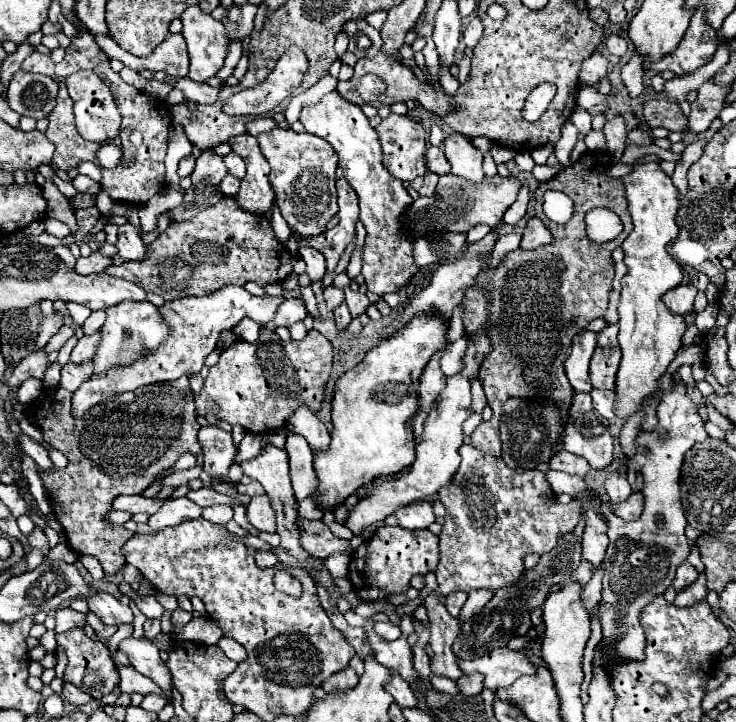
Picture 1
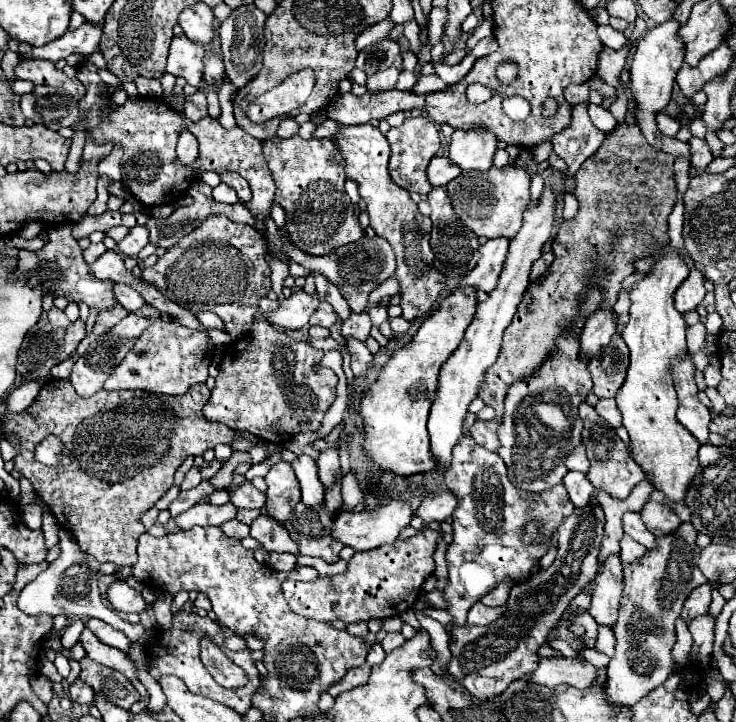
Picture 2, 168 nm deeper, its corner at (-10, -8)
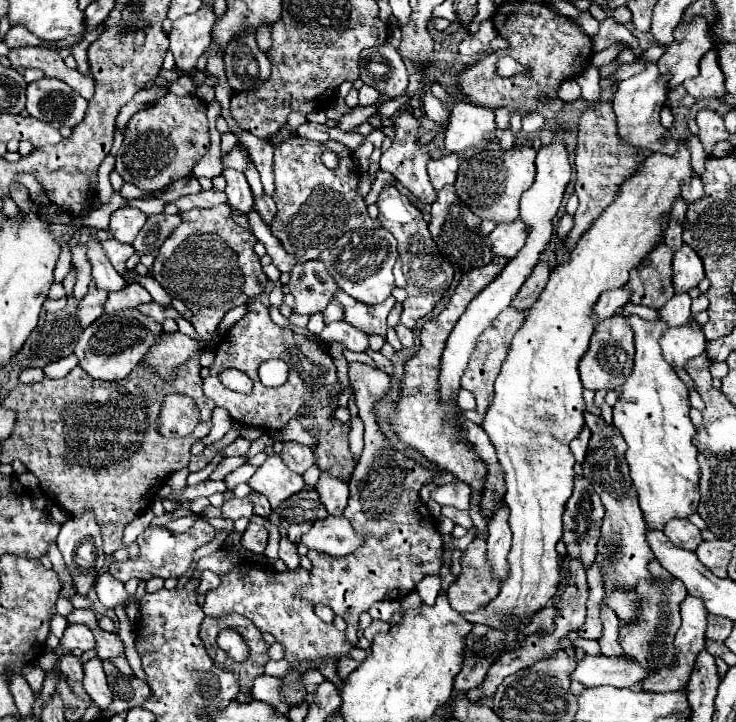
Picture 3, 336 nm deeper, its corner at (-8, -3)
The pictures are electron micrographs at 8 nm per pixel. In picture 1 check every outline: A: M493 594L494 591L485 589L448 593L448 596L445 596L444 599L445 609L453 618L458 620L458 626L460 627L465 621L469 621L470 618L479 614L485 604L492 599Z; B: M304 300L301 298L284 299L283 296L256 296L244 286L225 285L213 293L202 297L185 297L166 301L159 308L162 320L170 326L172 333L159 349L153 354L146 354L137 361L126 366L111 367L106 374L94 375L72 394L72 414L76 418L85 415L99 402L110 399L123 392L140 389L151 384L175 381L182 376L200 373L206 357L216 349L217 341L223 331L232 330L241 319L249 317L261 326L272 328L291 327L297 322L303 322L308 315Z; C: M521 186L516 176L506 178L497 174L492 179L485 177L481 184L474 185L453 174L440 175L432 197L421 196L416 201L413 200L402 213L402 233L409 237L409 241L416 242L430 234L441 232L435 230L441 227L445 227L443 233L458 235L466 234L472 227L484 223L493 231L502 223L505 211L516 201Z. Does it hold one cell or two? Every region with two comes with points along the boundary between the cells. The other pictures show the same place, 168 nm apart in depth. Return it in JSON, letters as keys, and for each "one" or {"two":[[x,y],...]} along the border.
{"A":{"two":[[468,592],[462,605],[457,618]]},"B":{"two":[[284,299],[276,308],[270,325]]},"C":"one"}

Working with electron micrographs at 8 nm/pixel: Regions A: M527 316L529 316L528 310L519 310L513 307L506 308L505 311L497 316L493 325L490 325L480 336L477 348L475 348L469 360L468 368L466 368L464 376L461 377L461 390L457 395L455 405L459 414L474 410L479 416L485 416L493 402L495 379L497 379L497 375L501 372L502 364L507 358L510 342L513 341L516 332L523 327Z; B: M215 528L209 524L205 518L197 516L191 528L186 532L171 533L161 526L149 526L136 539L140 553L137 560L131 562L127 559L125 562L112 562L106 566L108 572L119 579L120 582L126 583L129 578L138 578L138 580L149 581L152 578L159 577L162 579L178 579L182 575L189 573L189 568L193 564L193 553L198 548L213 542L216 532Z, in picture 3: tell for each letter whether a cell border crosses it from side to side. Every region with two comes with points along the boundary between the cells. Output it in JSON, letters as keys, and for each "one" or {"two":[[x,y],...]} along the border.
{"A":{"two":[[461,389],[468,390],[474,397],[474,410]]},"B":"one"}

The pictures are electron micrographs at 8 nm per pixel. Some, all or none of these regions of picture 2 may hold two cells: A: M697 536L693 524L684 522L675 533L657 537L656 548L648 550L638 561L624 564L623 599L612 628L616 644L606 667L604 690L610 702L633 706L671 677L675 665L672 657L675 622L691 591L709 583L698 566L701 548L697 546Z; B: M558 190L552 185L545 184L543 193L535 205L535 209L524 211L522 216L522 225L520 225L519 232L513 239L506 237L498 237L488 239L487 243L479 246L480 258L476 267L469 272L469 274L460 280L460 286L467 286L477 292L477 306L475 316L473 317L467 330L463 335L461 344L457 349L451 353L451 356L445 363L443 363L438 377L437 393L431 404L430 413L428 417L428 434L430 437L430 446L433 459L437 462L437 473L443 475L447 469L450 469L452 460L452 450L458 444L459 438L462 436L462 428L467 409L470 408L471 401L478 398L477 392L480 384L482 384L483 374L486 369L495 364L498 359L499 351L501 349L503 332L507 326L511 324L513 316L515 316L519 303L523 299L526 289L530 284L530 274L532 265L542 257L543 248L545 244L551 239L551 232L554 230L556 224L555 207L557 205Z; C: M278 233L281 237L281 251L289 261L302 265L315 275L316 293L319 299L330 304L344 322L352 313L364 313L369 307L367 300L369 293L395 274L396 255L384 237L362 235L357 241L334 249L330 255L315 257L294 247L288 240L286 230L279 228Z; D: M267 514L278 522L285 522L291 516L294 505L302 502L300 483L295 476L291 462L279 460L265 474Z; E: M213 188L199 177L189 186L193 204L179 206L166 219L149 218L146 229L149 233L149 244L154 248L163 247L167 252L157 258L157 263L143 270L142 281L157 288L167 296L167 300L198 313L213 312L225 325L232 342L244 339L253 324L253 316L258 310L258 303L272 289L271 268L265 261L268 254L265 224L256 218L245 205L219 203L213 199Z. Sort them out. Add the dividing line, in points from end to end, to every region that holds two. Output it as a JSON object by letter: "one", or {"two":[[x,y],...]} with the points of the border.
{"A":"one","B":{"two":[[510,240],[503,267],[495,287],[484,300],[478,302]]},"C":{"two":[[314,274],[318,272],[327,277],[342,294],[352,312]]},"D":"one","E":{"two":[[264,234],[250,224],[236,222],[222,213],[213,213],[181,236],[167,250]]}}

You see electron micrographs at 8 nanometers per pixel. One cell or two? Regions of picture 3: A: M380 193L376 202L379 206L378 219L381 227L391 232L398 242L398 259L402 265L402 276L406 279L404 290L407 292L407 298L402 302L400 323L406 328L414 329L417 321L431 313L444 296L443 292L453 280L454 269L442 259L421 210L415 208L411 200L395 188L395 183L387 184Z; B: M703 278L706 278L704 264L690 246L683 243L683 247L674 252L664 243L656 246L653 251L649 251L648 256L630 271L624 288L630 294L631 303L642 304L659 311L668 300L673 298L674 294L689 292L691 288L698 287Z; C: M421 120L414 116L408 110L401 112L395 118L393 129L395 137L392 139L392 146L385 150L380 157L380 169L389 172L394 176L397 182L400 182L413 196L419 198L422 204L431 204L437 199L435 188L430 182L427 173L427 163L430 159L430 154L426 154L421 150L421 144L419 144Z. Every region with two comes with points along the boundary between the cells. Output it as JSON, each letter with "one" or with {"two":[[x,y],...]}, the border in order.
{"A":"one","B":{"two":[[674,252],[671,260],[671,280],[675,293]]},"C":"one"}

